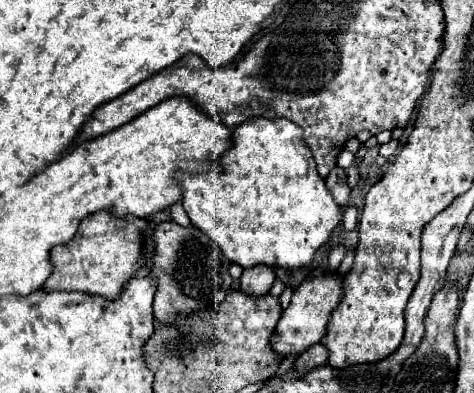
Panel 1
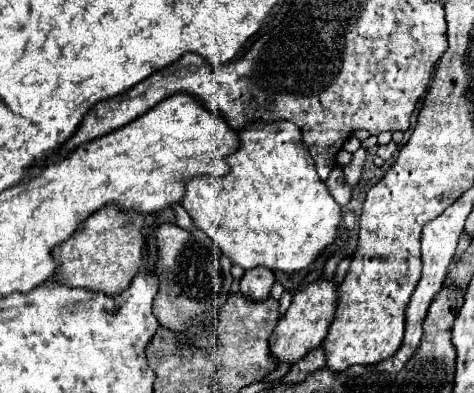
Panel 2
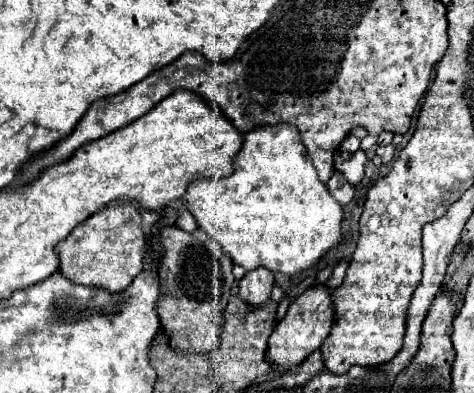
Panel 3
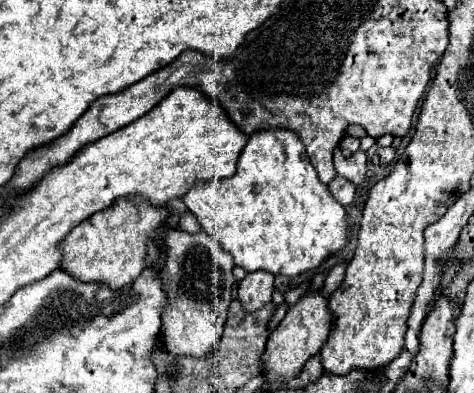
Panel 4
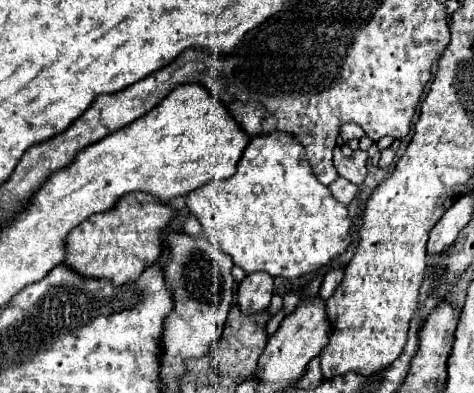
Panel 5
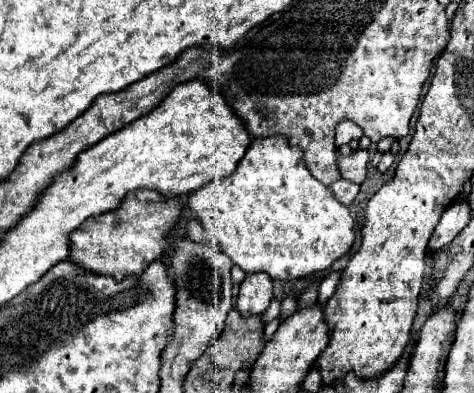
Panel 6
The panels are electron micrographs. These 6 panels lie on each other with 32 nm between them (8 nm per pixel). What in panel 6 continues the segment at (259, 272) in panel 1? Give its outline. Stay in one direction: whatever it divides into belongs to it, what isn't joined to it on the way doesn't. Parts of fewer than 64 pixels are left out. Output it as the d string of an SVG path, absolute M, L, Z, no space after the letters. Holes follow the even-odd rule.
M248 274L240 284L236 308L242 316L262 314L272 300L272 280L268 274Z

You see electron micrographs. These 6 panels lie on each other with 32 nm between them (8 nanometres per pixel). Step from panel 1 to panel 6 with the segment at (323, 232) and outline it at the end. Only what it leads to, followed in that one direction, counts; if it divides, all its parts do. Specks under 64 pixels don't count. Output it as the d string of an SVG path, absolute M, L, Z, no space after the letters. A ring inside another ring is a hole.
M284 136L256 138L256 140L248 146L244 158L238 162L238 168L234 170L234 174L230 174L230 176L226 176L226 178L220 178L220 180L212 180L212 182L204 184L202 188L198 188L196 192L192 192L192 194L188 196L188 208L190 208L190 210L198 216L198 220L202 222L204 232L208 234L208 238L212 238L212 234L218 234L218 236L220 236L220 248L222 248L222 252L224 252L226 256L230 256L230 260L232 260L234 264L238 264L238 266L240 266L244 272L248 272L248 274L252 274L252 272L266 272L272 280L296 280L296 278L304 278L304 276L322 272L322 270L330 268L334 260L338 260L338 258L342 258L344 254L348 254L348 250L350 250L352 244L354 244L354 224L356 224L356 222L354 222L354 218L350 216L350 210L334 198L334 194L332 194L332 190L330 190L328 186L320 184L320 182L310 174L310 170L308 170L306 164L304 164L304 152L302 152L300 148L290 146Z

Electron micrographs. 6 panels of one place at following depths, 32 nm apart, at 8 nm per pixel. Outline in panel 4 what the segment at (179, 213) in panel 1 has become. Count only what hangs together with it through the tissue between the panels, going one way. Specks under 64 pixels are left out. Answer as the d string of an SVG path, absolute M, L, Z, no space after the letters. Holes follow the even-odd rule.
M186 212L186 214L182 216L182 220L180 220L180 228L186 230L188 234L196 234L196 232L200 232L200 224L198 224L198 220L196 220L190 212Z

